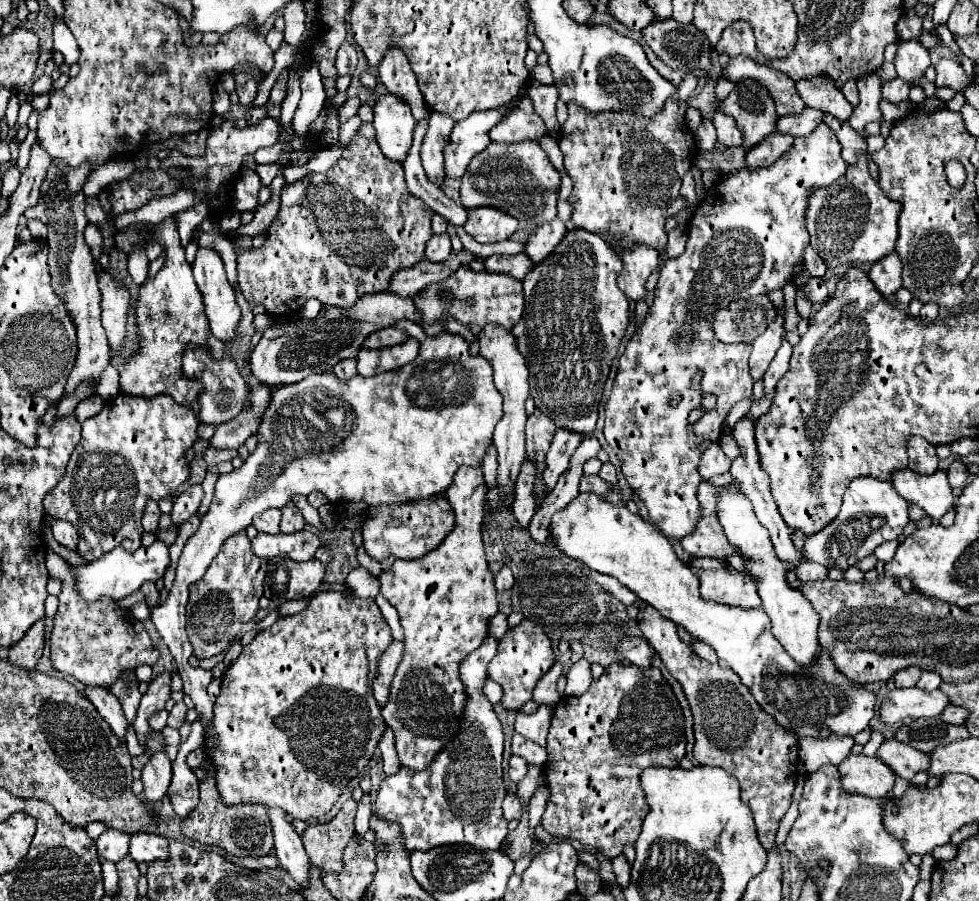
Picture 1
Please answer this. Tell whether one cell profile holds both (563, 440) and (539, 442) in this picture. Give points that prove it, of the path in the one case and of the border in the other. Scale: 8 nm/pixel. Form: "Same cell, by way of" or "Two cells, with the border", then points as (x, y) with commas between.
Two cells, with the border (542, 491), (544, 485), (541, 475), (542, 468), (545, 468), (546, 452), (549, 450), (551, 439), (558, 428)

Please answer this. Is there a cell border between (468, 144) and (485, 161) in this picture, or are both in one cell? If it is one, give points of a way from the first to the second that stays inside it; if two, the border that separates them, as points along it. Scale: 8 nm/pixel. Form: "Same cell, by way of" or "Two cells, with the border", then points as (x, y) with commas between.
Two cells, with the border (460, 180), (465, 174), (471, 159), (478, 152), (483, 151), (491, 141)

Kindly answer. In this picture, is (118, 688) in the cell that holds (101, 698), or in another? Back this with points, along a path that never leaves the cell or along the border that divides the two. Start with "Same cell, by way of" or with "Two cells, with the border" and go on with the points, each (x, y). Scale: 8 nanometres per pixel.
Two cells, with the border (109, 688), (111, 693), (121, 702), (124, 715), (131, 726)

